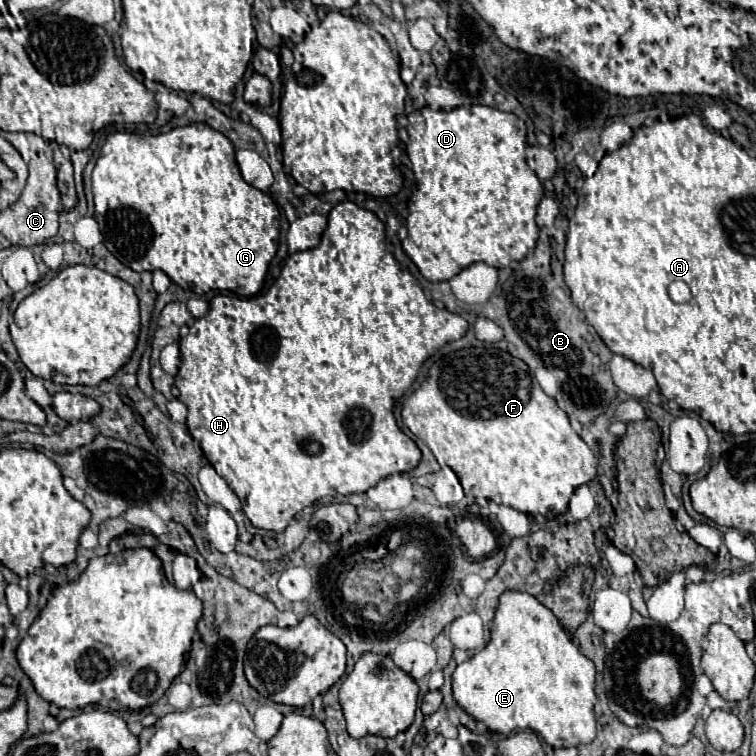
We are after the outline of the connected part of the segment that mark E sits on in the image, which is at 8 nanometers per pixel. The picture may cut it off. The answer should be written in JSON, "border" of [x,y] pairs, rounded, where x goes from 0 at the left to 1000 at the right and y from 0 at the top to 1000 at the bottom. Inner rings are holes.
{"border":[[[668,782],[660,792],[660,803],[657,803],[657,811],[655,811],[655,819],[649,824],[649,848],[647,853],[628,864],[620,874],[610,877],[602,890],[599,890],[599,919],[602,919],[602,927],[620,943],[626,946],[631,954],[642,956],[649,967],[655,970],[668,970],[673,972],[676,967],[681,964],[702,964],[708,970],[713,970],[718,975],[718,980],[729,988],[763,988],[763,985],[771,985],[771,983],[779,983],[787,978],[787,943],[784,943],[784,933],[790,927],[787,922],[787,880],[782,872],[776,872],[753,845],[750,835],[742,829],[742,824],[737,821],[737,816],[724,806],[718,803],[705,787],[700,784],[687,784],[687,782]]]}

